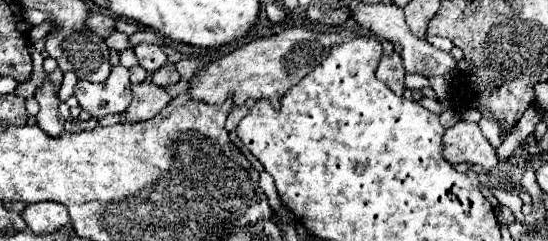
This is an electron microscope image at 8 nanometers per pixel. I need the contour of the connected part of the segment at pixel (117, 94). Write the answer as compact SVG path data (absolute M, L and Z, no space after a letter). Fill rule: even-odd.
M112 66L110 76L102 84L88 80L78 80L74 96L82 110L94 118L104 118L108 114L122 114L132 100L130 92L130 72L124 66Z

